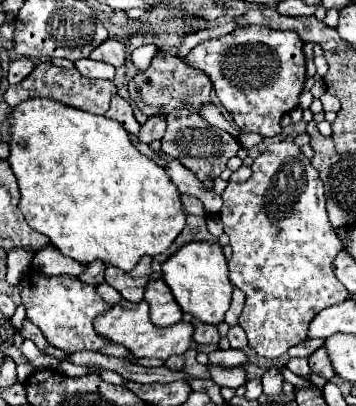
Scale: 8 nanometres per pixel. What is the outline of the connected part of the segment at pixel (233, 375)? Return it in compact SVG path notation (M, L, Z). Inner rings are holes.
M207 365L209 369L209 379L215 381L219 387L231 387L237 389L241 385L245 385L245 371L243 367L233 367L233 369L225 369L219 365Z

